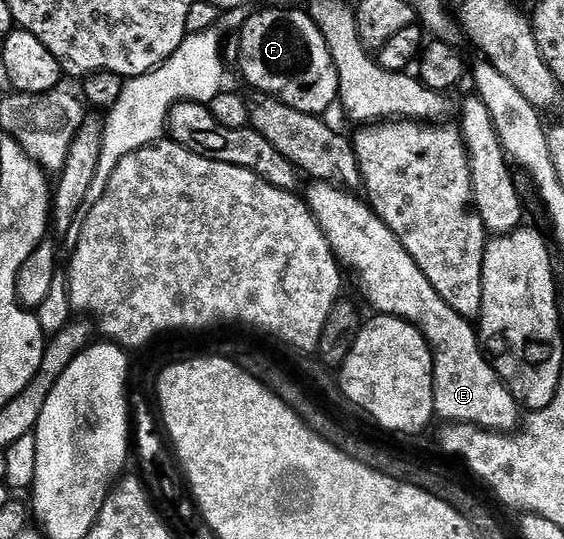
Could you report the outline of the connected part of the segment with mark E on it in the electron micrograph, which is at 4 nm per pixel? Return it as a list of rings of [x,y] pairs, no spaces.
[[[311,183],[308,186],[307,208],[315,216],[336,258],[359,276],[374,312],[409,321],[423,333],[435,364],[436,414],[443,416],[447,423],[474,425],[476,429],[498,435],[510,434],[519,421],[521,406],[491,366],[479,344],[476,326],[457,315],[449,303],[433,291],[409,251],[405,251],[397,235],[371,210],[370,204],[359,202],[355,195],[334,185]]]

